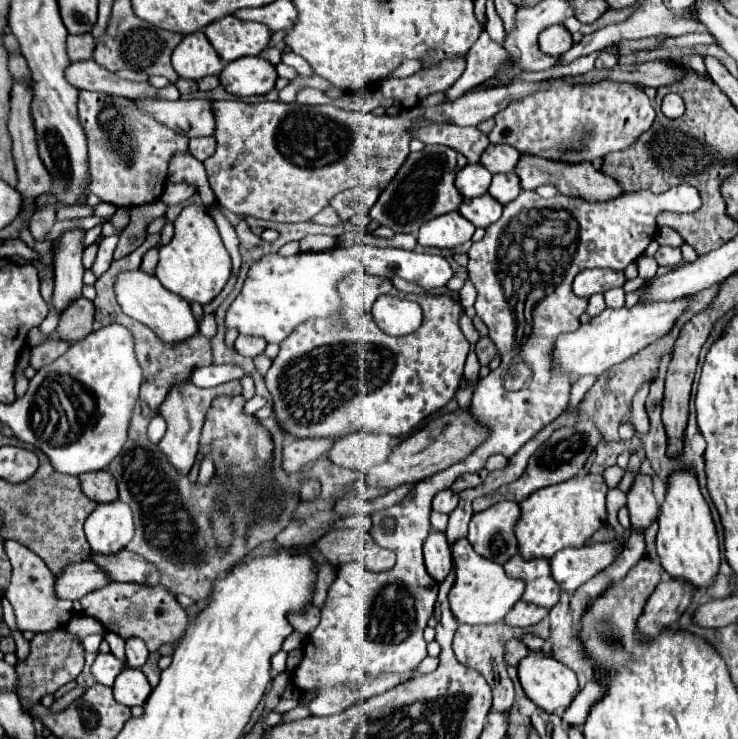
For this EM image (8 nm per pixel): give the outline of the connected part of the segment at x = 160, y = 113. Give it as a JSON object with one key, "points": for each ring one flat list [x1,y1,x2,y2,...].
{"points":[[177,99,177,101,137,101,137,105,159,119,159,123,187,137,207,137,215,133,217,121,209,99]]}

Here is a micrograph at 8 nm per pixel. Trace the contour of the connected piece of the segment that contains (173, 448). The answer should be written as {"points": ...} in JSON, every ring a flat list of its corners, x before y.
{"points":[[189,379,179,381,177,385,173,385,165,397,165,401,159,407,159,413,165,417,167,421,167,433,165,437,159,441,159,449,167,455,167,459,183,473,189,473,191,465,195,463,195,455,199,451,199,437,201,437,201,429,205,423,205,415,211,409,211,403,215,397,219,395,239,395,241,393,241,385,239,381,227,381,223,385,211,387,211,389,201,389,195,387]]}

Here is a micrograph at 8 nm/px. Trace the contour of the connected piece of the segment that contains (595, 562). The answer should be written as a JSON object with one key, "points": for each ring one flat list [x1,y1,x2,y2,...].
{"points":[[617,541,595,543,591,547,585,545,581,549,561,549,549,559,551,575,559,583,561,591,575,591,609,567,619,551,621,545]]}

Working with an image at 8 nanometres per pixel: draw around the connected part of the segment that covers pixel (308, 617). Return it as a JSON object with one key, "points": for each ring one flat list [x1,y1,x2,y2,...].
{"points":[[311,603,307,605,307,609,303,609,303,613,295,615,295,613,289,613,289,623,293,625,293,629,301,631,303,635,309,635,317,623,319,623,319,609]]}

